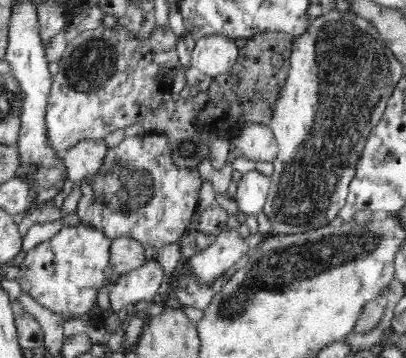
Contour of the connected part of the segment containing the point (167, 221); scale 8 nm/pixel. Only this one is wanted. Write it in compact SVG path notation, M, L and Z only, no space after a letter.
M162 135L125 137L120 145L108 149L106 161L94 179L88 179L94 197L82 197L80 215L92 223L92 227L103 231L112 239L132 238L138 240L146 252L148 260L158 260L158 253L166 245L174 245L192 223L198 203L198 193L203 179L196 168L184 169L173 162L171 151Z

